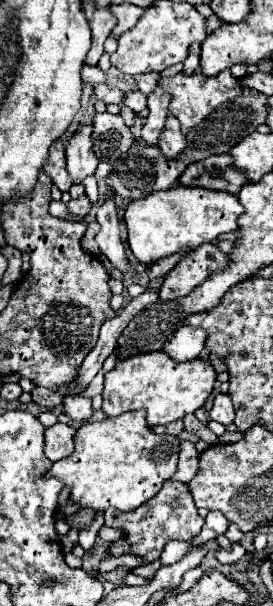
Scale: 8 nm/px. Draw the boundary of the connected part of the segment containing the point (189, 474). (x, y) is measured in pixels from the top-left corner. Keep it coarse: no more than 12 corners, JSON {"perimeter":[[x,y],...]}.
{"perimeter":[[188,440],[180,446],[178,470],[172,476],[188,484],[198,474],[194,444]]}

